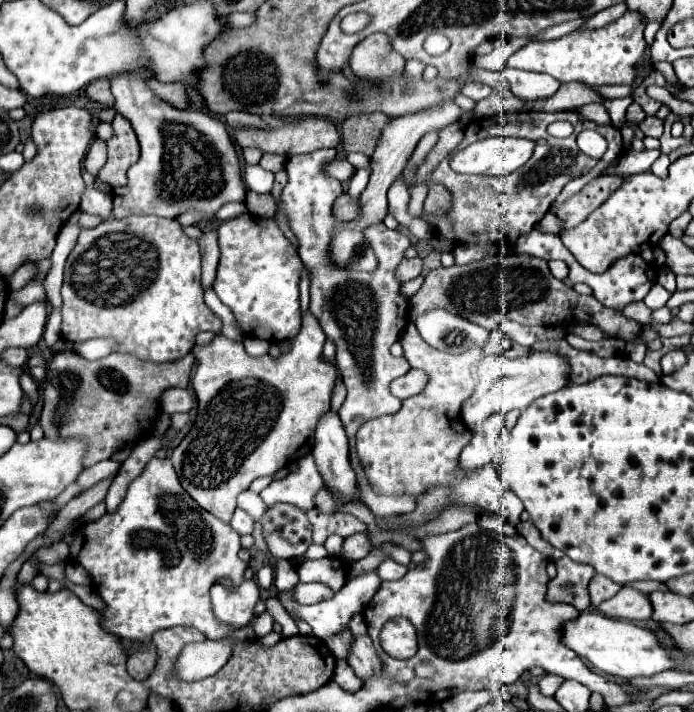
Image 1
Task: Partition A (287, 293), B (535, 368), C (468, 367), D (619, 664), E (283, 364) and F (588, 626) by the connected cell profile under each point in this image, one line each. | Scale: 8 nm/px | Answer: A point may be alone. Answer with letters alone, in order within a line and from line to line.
A
B
C
D F
E

